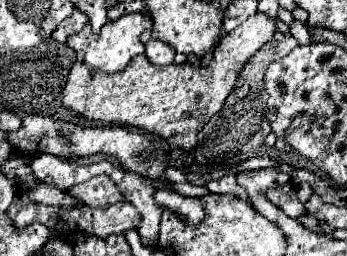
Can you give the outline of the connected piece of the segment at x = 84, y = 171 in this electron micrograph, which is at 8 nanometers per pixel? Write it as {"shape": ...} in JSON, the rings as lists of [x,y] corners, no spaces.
{"shape":[[[53,154],[35,156],[31,162],[31,168],[33,168],[35,178],[39,178],[47,184],[53,184],[61,190],[67,190],[73,184],[87,182],[89,178],[99,176],[99,174],[107,174],[107,176],[115,174],[115,168],[109,162],[99,162],[99,164],[91,164],[91,166],[77,166],[77,164],[65,164]]]}

